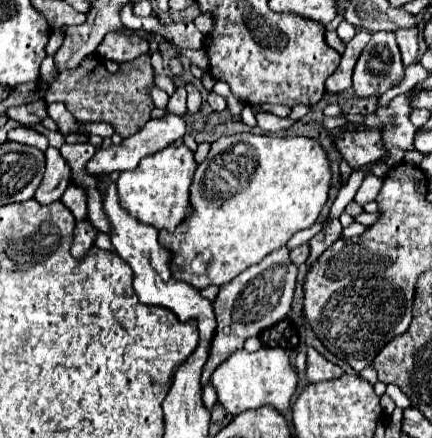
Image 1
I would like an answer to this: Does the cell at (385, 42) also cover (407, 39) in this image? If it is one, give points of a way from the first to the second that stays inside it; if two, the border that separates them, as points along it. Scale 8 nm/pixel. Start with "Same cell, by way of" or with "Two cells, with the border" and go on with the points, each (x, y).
Two cells, with the border (395, 32), (395, 37), (402, 55), (402, 62), (406, 68)

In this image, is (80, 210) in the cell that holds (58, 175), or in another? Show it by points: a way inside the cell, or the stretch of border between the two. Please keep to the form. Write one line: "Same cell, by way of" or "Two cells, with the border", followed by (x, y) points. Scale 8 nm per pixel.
Two cells, with the border (61, 200), (63, 193), (67, 190), (67, 187), (69, 186), (69, 183), (73, 181)

